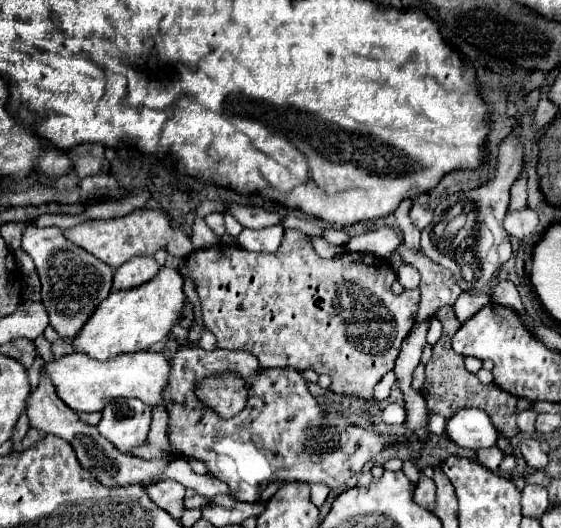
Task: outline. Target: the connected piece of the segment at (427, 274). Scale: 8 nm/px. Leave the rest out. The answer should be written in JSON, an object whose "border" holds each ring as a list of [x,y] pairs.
{"border":[[[400,243],[388,255],[388,261],[394,255],[404,257],[406,263],[414,265],[422,273],[422,281],[420,281],[422,297],[420,297],[420,309],[418,309],[416,321],[424,321],[424,319],[432,317],[442,305],[454,305],[456,303],[462,289],[456,285],[456,279],[452,277],[450,269],[444,269],[442,265],[436,265],[432,259],[428,259],[424,255],[424,251],[420,247],[410,249],[404,243]]]}

